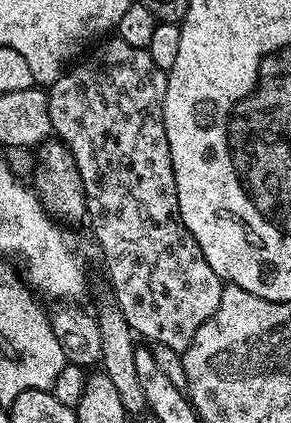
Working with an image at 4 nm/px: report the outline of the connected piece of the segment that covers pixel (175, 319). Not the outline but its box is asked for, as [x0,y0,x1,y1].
[47,38,224,354]

